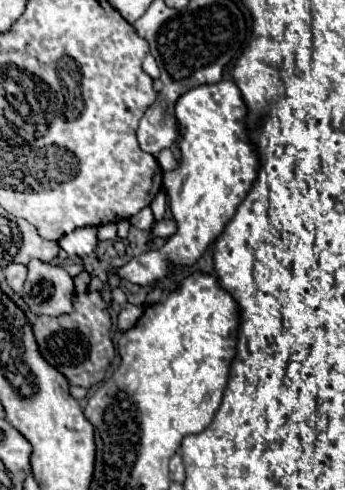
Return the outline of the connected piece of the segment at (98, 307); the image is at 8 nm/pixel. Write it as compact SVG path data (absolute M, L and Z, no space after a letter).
M98 290L74 294L72 302L74 302L74 310L70 314L38 316L38 320L34 322L34 334L40 346L40 354L56 370L60 370L70 384L92 388L98 382L102 382L114 358L114 344L110 340L112 316L108 312L108 302Z

